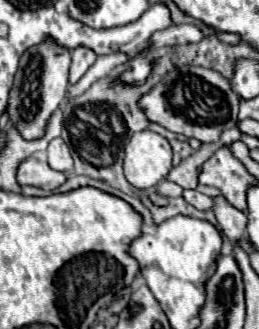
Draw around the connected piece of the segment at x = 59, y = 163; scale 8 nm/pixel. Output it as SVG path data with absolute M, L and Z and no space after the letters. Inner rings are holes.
M60 137L52 139L48 145L48 165L56 171L64 171L64 173L72 171L72 157L68 145Z

